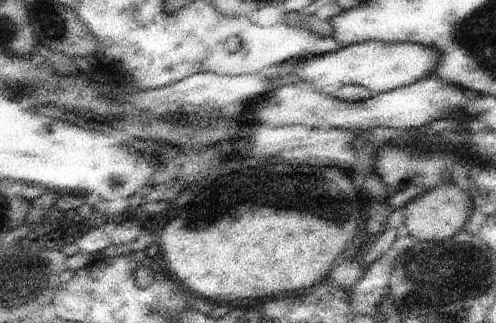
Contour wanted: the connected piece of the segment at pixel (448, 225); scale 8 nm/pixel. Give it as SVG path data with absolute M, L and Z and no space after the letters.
M440 183L432 190L425 191L407 202L404 213L404 233L414 235L417 239L426 242L449 240L469 223L474 213L474 201L470 193L461 190L457 184Z

